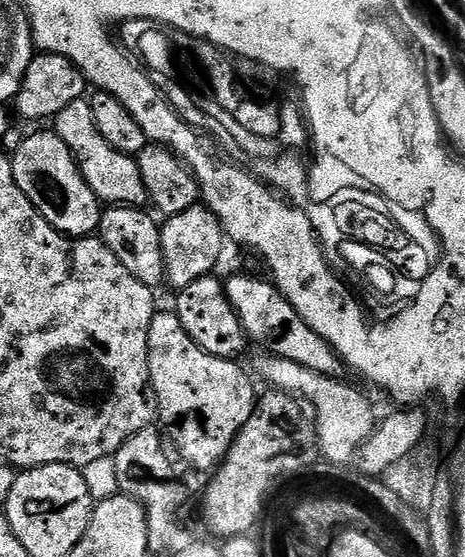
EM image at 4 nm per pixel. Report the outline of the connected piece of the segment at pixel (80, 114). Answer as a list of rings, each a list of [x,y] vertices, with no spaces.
[[[88,98],[71,101],[71,105],[67,105],[67,109],[57,115],[55,130],[57,136],[67,145],[67,149],[71,149],[71,153],[77,158],[87,185],[91,185],[95,197],[101,200],[102,204],[144,208],[149,203],[149,190],[143,185],[143,173],[136,158],[116,151],[104,140],[103,134],[97,128]]]

